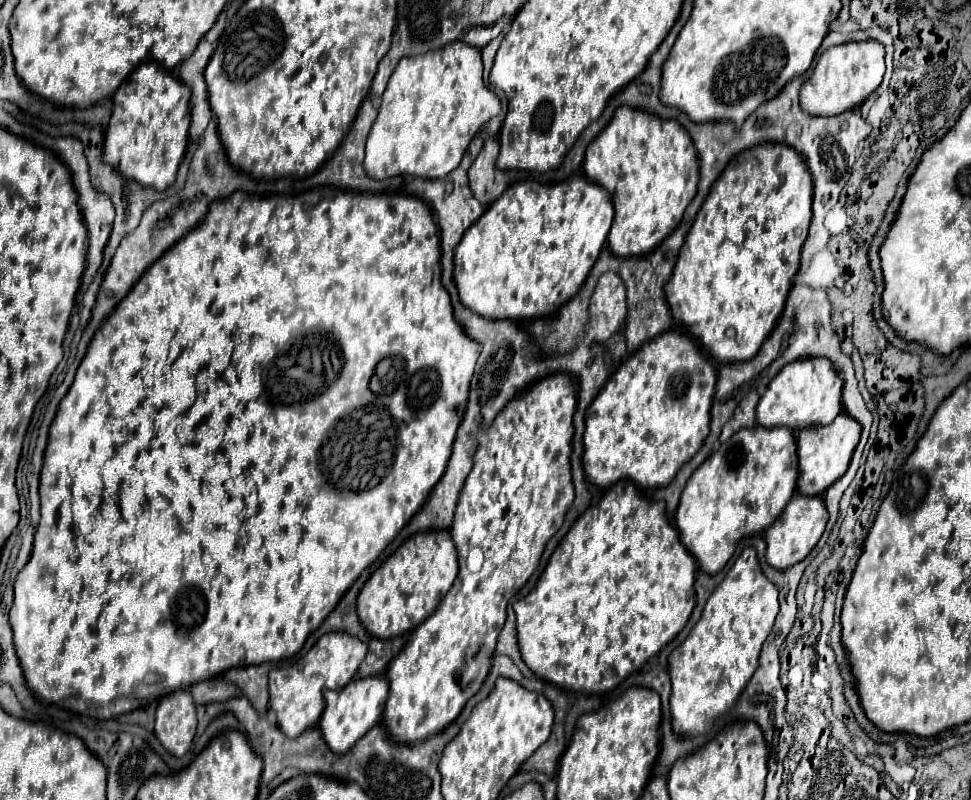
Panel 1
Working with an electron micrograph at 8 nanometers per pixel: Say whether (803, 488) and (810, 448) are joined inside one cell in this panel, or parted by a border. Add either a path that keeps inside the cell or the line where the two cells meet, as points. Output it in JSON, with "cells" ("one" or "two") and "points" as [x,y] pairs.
{"cells":"one","points":[[805,478],[823,467],[817,443]]}

